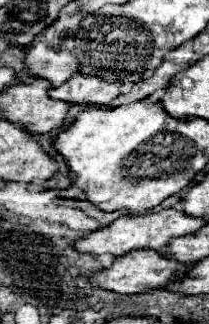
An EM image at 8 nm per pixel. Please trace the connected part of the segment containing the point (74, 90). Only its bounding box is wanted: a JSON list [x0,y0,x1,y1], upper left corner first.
[49,74,121,106]

